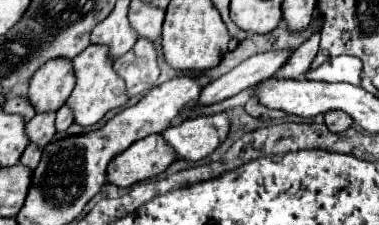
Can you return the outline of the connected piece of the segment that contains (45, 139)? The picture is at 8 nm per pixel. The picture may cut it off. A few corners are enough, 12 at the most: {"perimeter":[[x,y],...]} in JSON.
{"perimeter":[[55,112],[35,114],[27,136],[45,148],[55,136]]}

